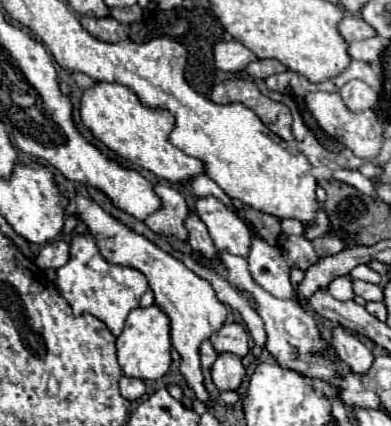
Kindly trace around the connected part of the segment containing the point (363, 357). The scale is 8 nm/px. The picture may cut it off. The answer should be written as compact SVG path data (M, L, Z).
M333 329L331 345L337 349L337 355L355 375L369 373L375 357L373 353L357 339L357 335L349 335L343 329Z

